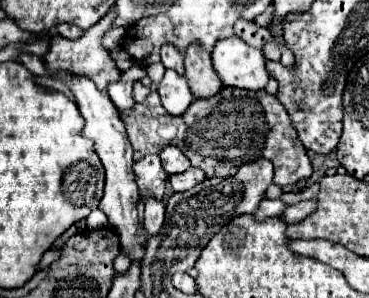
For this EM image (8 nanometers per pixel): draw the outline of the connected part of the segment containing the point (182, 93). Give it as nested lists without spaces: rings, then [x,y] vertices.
[[[166,70],[162,82],[158,84],[158,94],[162,98],[162,106],[174,116],[186,112],[186,108],[194,100],[186,76],[180,76],[174,70]]]

